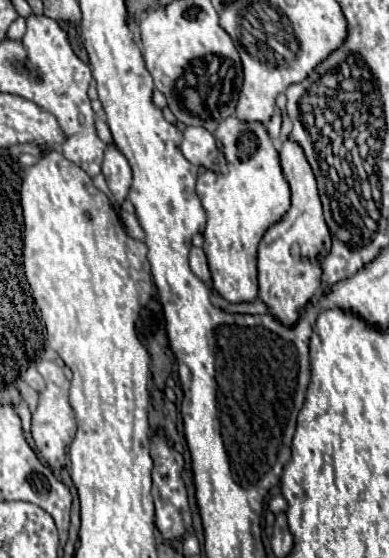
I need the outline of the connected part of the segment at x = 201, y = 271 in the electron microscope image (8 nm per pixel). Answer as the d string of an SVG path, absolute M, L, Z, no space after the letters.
M191 247L191 253L189 253L189 267L191 267L191 271L193 271L203 283L211 283L211 275L209 275L209 267L207 267L207 259L205 259L203 249Z

